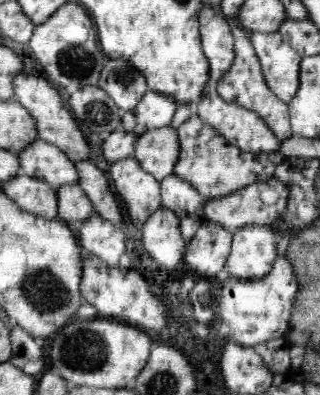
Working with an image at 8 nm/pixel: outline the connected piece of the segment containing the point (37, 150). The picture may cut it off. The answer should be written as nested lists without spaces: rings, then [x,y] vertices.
[[[37,139],[16,154],[20,171],[29,177],[43,180],[53,187],[77,184],[79,181],[74,162],[45,140]]]

